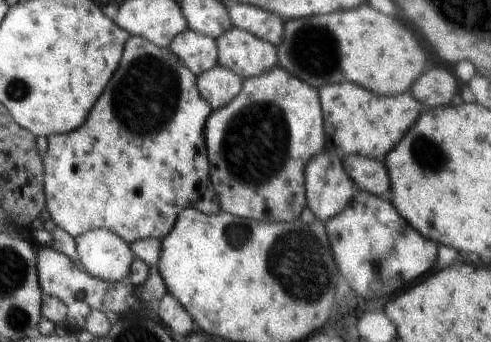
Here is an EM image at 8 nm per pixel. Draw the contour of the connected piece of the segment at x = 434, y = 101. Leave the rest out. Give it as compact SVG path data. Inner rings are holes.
M432 67L420 75L420 78L412 84L412 94L422 102L424 106L442 106L450 100L458 102L459 91L462 84L455 74L444 68Z

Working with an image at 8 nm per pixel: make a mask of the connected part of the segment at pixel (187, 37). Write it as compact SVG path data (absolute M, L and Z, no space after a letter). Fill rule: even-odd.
M190 29L177 34L168 49L196 76L217 65L218 49L215 39Z

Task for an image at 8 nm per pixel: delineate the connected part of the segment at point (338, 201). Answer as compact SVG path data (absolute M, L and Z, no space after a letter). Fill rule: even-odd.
M330 146L308 162L304 169L305 197L307 206L315 214L318 221L325 223L336 214L341 213L345 206L349 204L349 200L353 197L356 190L355 184L350 180L349 175L343 170L341 163L341 155L336 149ZM340 158L340 160L338 160Z

